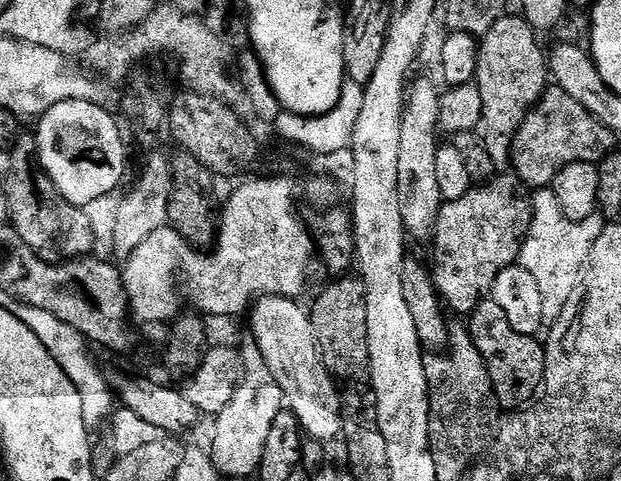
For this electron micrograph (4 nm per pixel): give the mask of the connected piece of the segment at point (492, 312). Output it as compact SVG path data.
M493 298L481 300L476 310L469 313L468 320L468 331L476 350L480 350L484 358L488 378L492 378L494 396L499 405L503 409L510 408L506 410L525 409L539 395L546 378L546 349L543 341L532 336L516 334L516 330L512 330L512 322L508 322L504 310L496 306Z

